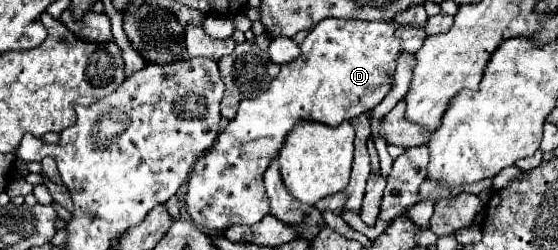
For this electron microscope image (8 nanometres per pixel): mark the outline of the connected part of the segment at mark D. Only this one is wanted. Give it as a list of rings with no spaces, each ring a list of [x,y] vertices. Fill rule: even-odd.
[[[326,17],[320,21],[304,39],[302,55],[290,63],[282,65],[282,71],[272,81],[272,85],[260,93],[256,99],[244,99],[238,107],[236,117],[228,123],[228,127],[218,135],[214,147],[208,155],[200,157],[194,163],[190,185],[186,193],[186,213],[190,219],[204,231],[224,231],[234,223],[254,225],[268,211],[266,189],[262,187],[262,173],[274,153],[284,143],[284,137],[300,119],[312,119],[326,123],[330,127],[340,125],[342,121],[350,121],[372,107],[376,107],[392,89],[392,77],[396,69],[396,61],[400,57],[400,39],[396,37],[394,21],[362,21],[362,19],[338,19]]]

